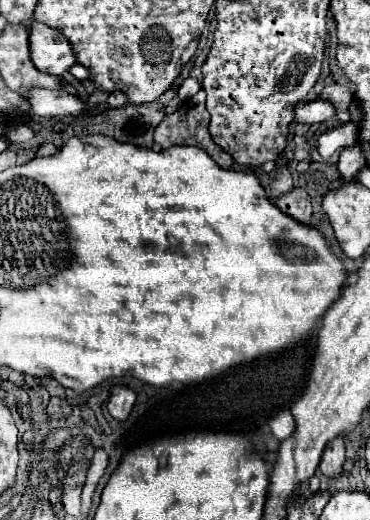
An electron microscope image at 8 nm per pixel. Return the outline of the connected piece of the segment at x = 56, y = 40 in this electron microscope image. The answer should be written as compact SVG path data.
M32 20L30 24L30 58L44 74L64 74L76 64L70 42L54 28Z

